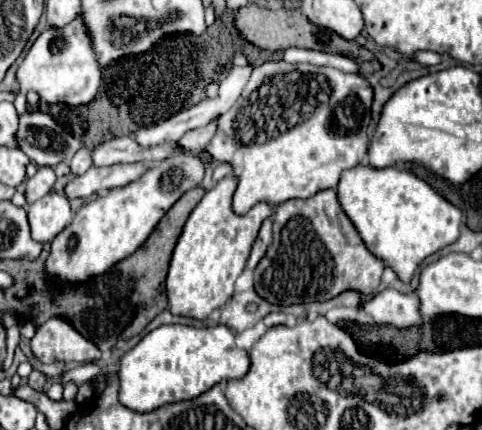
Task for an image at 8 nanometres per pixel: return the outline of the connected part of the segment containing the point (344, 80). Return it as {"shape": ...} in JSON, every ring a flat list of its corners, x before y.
{"shape":[[266,61,258,67,254,67,250,81,246,83,242,95,238,97,238,101,232,105,232,109,228,113,224,113,218,121,218,133,216,137,210,141,208,151,216,161,226,161,234,167,234,175,238,177,238,189,234,193,234,211,238,215,248,213,258,201,266,201,270,205,278,205,282,201,288,199,296,199,296,197,312,197,322,189,334,189,338,187,340,181,340,173,344,169,350,169,358,163,364,161,366,153,368,153,368,121,372,119,372,101,374,101,374,89,370,87,370,83,362,77,362,75,348,75,342,73,334,67,318,67,318,65,310,65,310,63,286,63,286,61]]}

